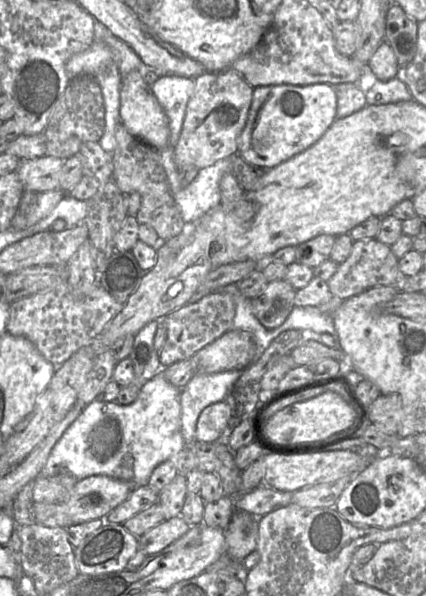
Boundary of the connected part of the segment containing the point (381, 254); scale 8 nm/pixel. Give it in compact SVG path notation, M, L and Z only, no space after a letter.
M376 239L355 241L346 261L338 266L335 274L327 281L329 290L333 296L344 301L374 287L393 286L397 278L403 276L397 262L398 259L392 254L390 247Z

